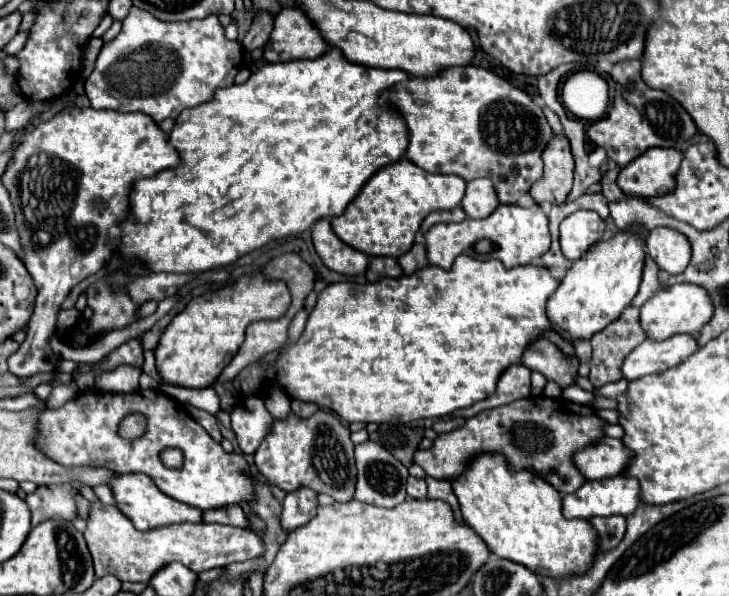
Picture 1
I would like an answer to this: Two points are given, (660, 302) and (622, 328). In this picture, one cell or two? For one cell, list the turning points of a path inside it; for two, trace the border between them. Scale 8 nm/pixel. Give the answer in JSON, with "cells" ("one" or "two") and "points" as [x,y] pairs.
{"cells":"two","points":[[640,308],[639,321],[641,327],[643,328],[643,331],[645,332],[645,335],[647,336],[647,339]]}

